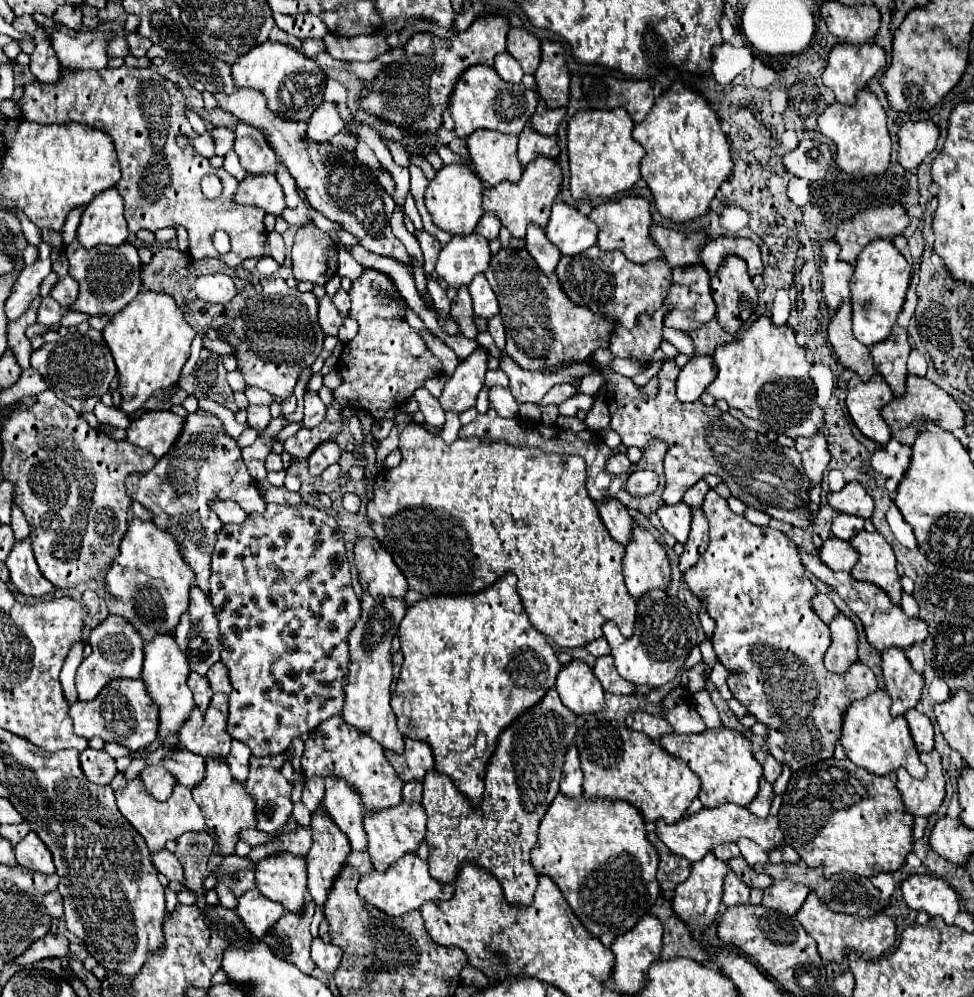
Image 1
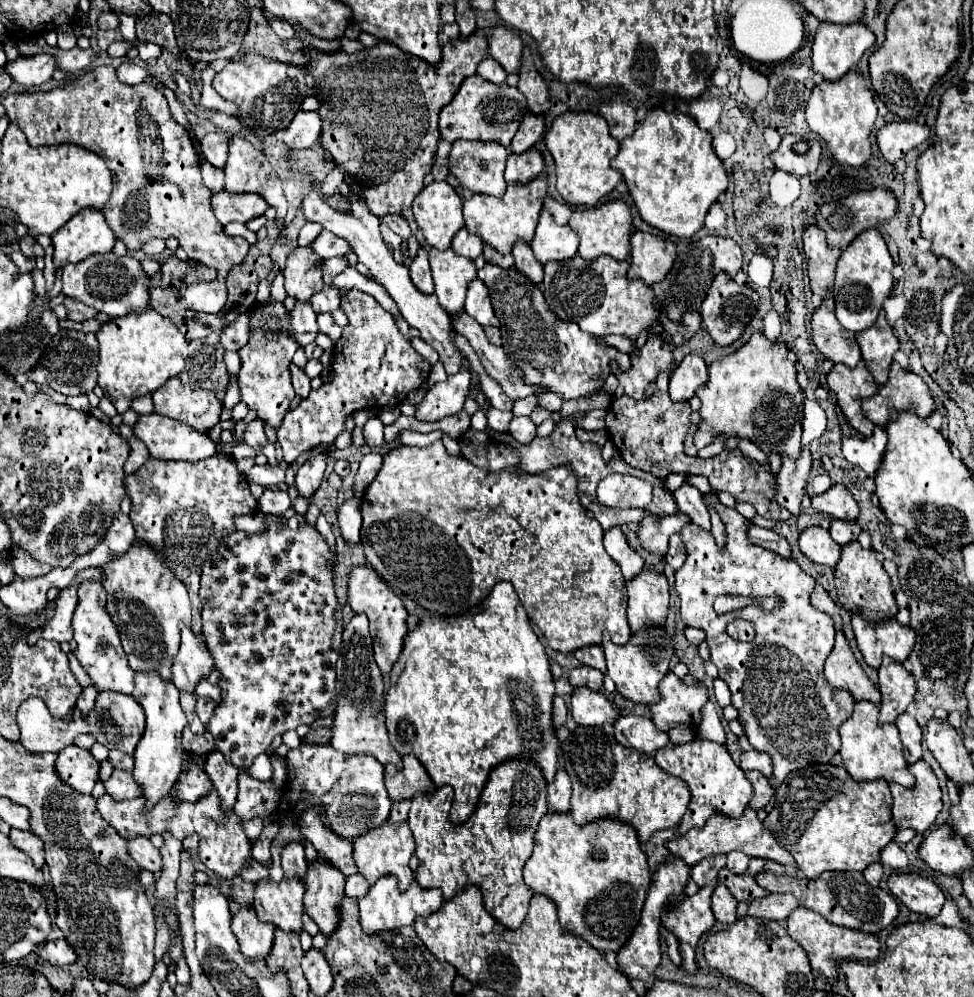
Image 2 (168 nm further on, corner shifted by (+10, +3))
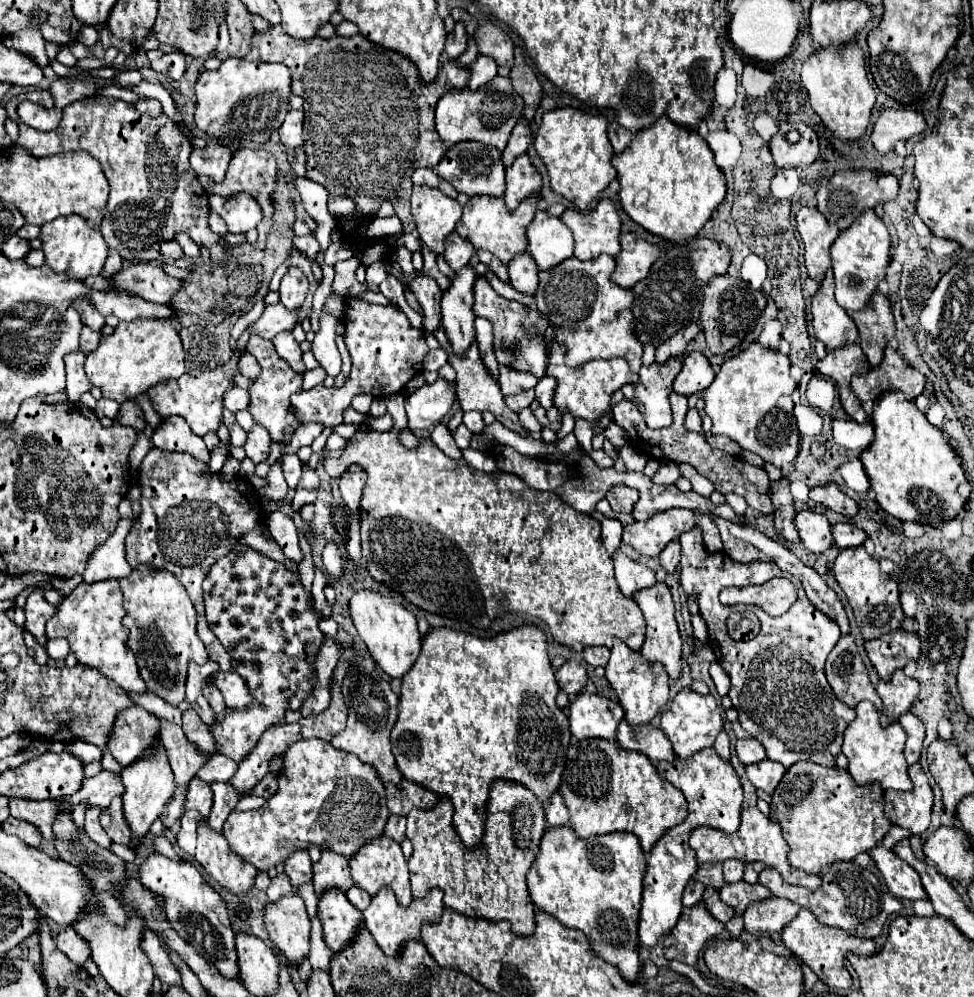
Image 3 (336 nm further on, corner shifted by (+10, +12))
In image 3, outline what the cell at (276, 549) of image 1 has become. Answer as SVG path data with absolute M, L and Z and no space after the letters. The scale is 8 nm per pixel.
M238 541L238 545L234 547L234 551L230 551L224 559L220 559L218 563L212 565L210 573L208 573L206 579L204 579L202 589L204 589L204 603L206 603L206 621L208 621L210 629L214 631L214 635L218 637L218 641L220 641L220 643L224 645L224 649L230 653L230 657L232 657L232 661L234 661L234 671L240 673L240 677L246 677L246 685L248 685L248 689L250 689L250 695L254 695L254 701L252 701L246 709L228 709L226 717L224 717L220 723L214 723L214 725L212 725L212 735L214 735L214 739L216 739L216 751L218 751L218 753L224 753L224 755L228 755L230 759L234 759L236 763L240 763L240 761L244 761L244 759L248 757L248 753L254 749L254 745L258 743L260 735L262 735L268 727L278 725L278 723L286 717L286 711L288 711L288 709L290 709L290 711L300 711L302 703L304 703L308 697L312 697L312 691L314 691L314 687L316 687L316 683L318 683L318 673L316 673L314 661L316 661L316 657L318 657L318 653L320 653L320 649L322 649L322 643L324 643L324 633L320 631L318 625L320 625L320 621L322 621L324 617L320 615L320 611L316 611L316 607L314 607L314 597L312 597L312 593L308 593L308 591L304 589L304 585L302 585L298 573L294 573L294 571L288 569L284 563L270 559L268 555L264 555L264 553L256 551L256 549L252 549L250 545L246 545L246 543L242 543L242 541Z

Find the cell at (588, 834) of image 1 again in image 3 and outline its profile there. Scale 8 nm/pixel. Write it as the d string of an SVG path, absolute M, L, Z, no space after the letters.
M568 825L548 827L538 857L528 871L528 891L534 905L554 915L562 925L586 933L592 949L620 969L626 981L640 973L638 917L646 855L632 833L606 833L582 841Z

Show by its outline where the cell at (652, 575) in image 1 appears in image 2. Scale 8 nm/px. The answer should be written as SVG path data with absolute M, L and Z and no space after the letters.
M642 570L626 584L628 622L632 632L648 626L664 626L668 616L668 582L664 574Z

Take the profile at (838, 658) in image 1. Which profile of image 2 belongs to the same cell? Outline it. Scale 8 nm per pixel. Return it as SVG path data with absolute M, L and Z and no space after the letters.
M836 632L836 646L830 652L830 656L826 658L824 674L832 688L848 690L856 702L868 700L868 702L880 706L880 702L882 702L880 690L874 688L874 684L868 680L868 676L856 662L842 632Z

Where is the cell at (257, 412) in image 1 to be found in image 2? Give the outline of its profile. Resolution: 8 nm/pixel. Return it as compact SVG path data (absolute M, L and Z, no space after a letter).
M252 420L248 426L246 426L246 432L244 432L244 442L254 448L256 452L260 452L266 444L268 444L268 438L266 438L266 432L264 432L264 422L262 420Z

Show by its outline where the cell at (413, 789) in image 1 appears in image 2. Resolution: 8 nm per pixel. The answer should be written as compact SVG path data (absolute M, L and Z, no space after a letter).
M394 802L392 804L392 812L390 812L390 822L406 822L408 820L408 810L410 810L410 802Z

